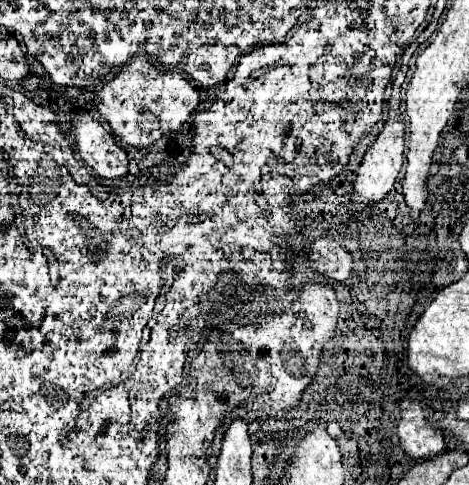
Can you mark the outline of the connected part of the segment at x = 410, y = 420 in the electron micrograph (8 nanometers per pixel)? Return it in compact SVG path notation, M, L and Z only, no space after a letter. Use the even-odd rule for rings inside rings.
M404 398L400 402L402 420L398 424L398 438L408 456L426 460L440 454L446 446L444 432L434 428L426 418L418 398Z

